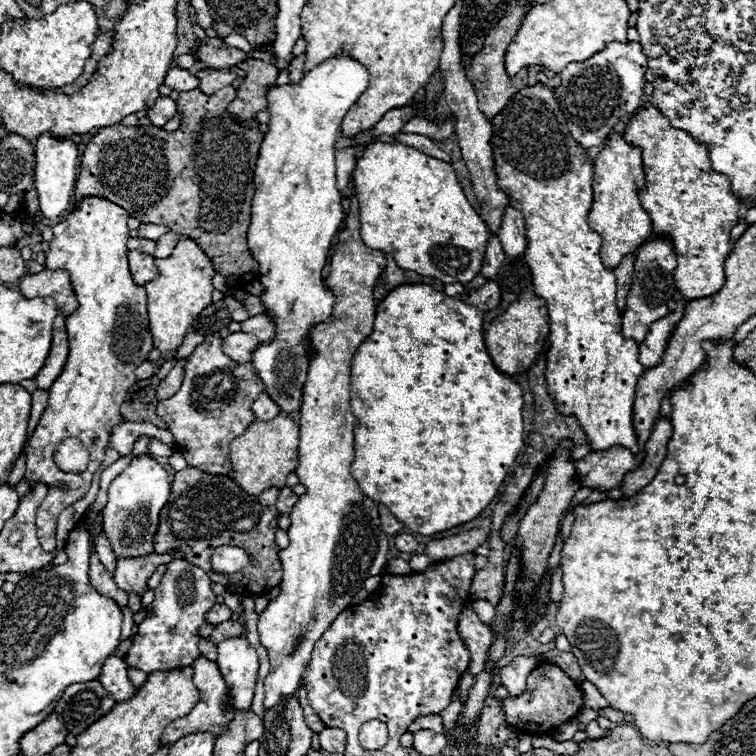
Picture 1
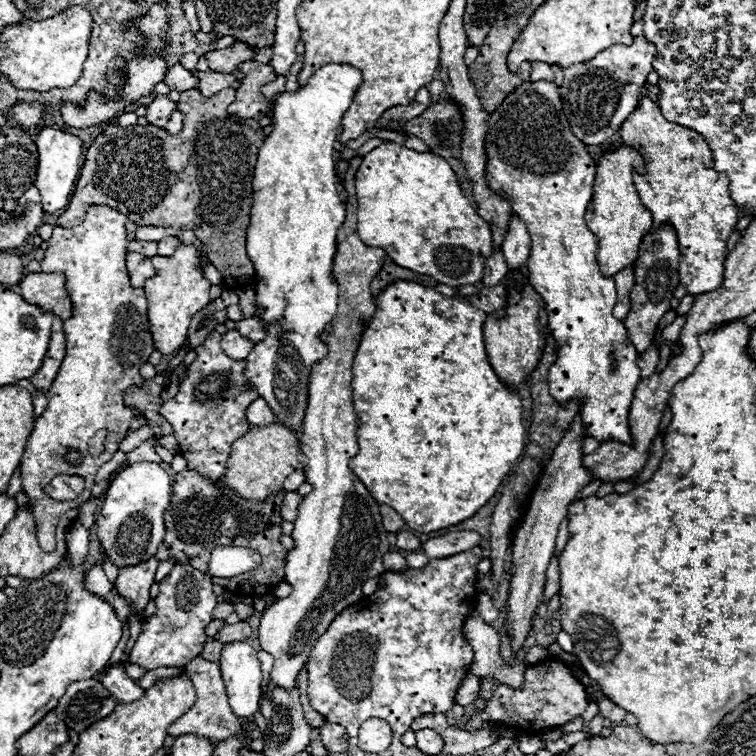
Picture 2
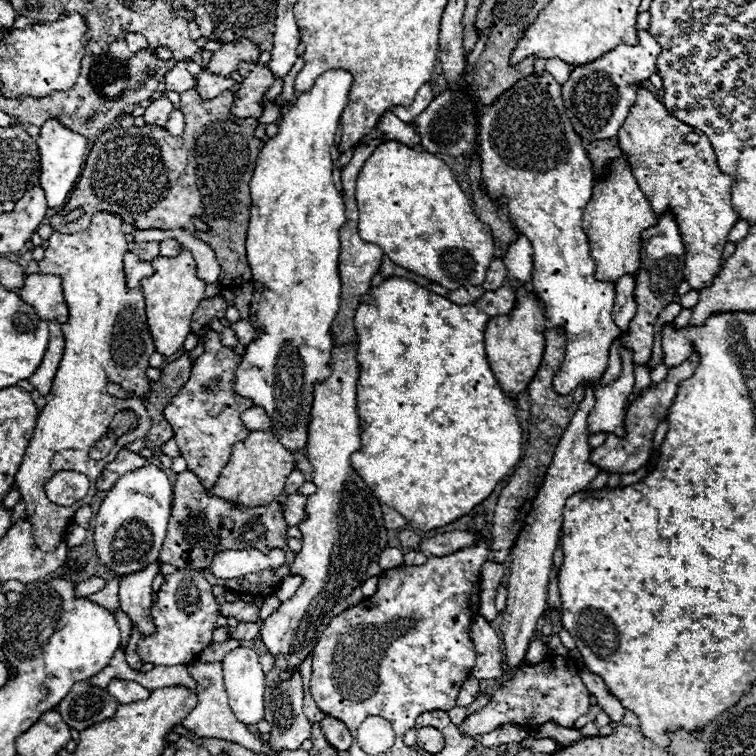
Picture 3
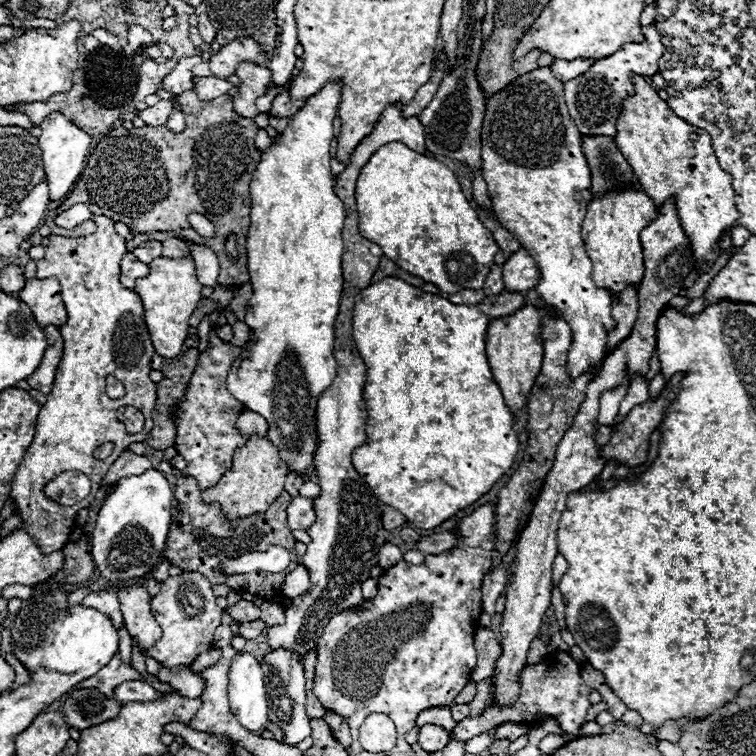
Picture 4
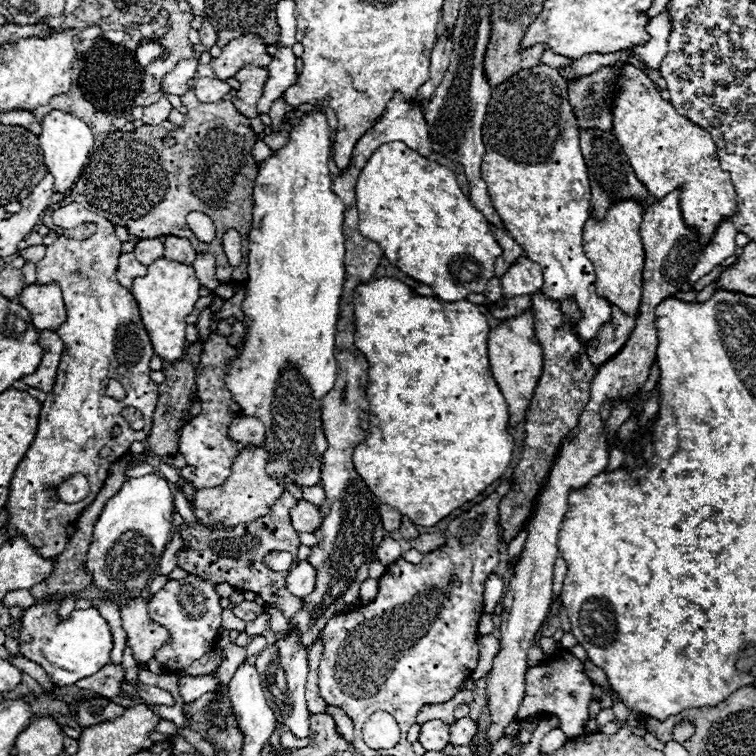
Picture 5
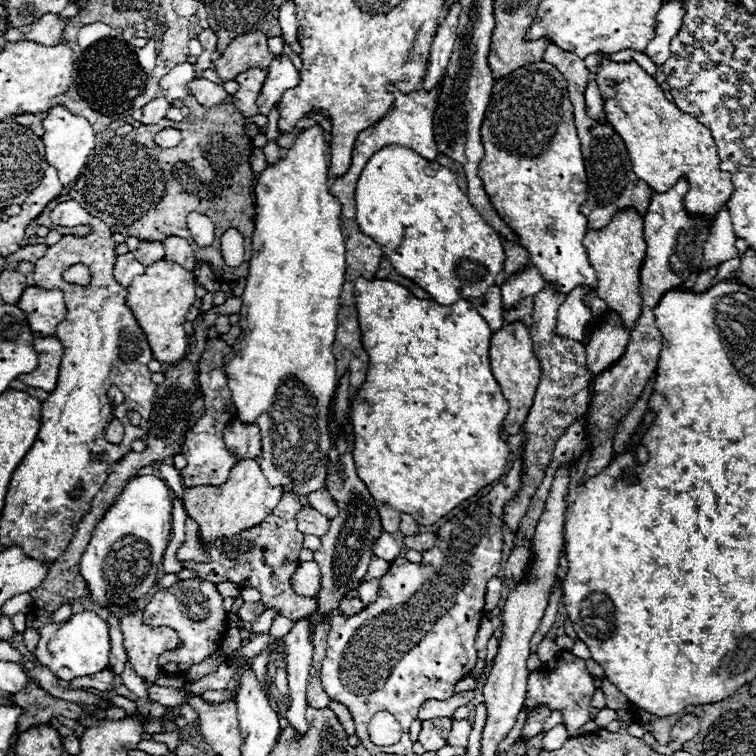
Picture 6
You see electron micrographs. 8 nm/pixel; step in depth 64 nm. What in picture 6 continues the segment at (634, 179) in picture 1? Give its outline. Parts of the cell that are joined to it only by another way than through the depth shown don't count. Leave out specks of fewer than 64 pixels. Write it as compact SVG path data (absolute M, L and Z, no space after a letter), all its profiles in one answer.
M634 208L618 210L606 228L602 228L602 230L588 228L586 230L584 248L586 248L590 264L598 272L598 284L594 288L596 294L608 304L608 312L618 312L622 318L622 324L626 324L632 330L642 312L640 268L642 268L642 262L646 256L646 242L644 242L644 234L642 234L642 216Z

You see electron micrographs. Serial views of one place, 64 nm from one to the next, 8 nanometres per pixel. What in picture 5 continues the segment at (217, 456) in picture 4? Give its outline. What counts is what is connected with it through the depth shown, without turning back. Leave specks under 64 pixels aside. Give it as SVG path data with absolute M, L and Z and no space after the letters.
M210 334L202 356L200 364L196 368L196 396L202 402L200 414L190 418L184 428L180 430L180 442L178 442L178 452L186 458L186 468L180 470L180 476L184 482L192 482L194 488L212 488L220 486L234 464L234 458L242 450L242 444L232 440L228 436L228 428L234 418L240 416L240 406L232 398L232 394L226 390L226 374L228 374L228 362L236 356L236 348L226 342L226 338L218 334Z

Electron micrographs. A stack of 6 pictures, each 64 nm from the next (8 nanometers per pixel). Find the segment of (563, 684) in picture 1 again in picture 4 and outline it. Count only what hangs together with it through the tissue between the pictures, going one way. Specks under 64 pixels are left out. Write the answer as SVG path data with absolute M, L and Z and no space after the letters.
M558 652L554 656L548 656L546 662L526 666L520 672L520 694L512 706L498 708L496 704L492 704L480 716L464 718L462 722L456 724L452 738L468 742L470 738L490 732L504 722L542 722L546 718L554 718L564 732L578 736L578 730L584 724L586 712L590 708L588 694L590 694L590 688L580 678L580 666L570 658L570 654Z

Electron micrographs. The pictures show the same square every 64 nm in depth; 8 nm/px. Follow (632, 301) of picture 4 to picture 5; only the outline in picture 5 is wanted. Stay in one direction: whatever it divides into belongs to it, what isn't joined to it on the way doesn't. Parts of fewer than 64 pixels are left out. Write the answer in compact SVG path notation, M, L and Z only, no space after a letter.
M612 306L612 324L604 324L600 336L586 346L588 358L594 366L602 366L608 358L620 352L628 336L632 334L636 316L624 314L618 306Z

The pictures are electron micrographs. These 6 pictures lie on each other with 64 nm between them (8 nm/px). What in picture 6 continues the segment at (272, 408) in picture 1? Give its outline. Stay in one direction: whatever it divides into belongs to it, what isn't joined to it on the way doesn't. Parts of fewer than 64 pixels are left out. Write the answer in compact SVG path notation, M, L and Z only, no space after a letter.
M234 420L232 424L228 424L226 432L224 432L224 440L228 444L228 448L232 448L232 452L236 452L238 460L240 458L248 458L248 456L258 456L260 454L260 428L258 424L244 424L240 420Z

